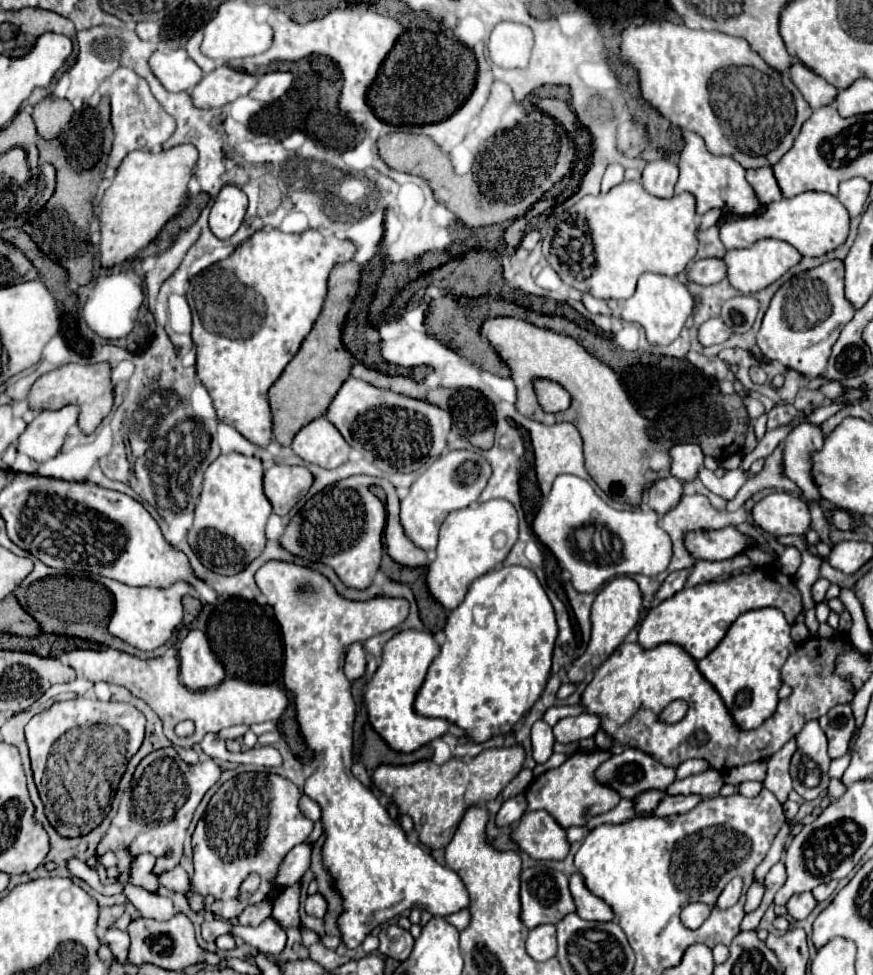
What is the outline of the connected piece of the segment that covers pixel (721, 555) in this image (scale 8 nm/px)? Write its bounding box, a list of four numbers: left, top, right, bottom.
[683,527,753,561]

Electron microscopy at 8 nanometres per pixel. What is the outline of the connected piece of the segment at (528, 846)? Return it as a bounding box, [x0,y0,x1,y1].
[511,811,569,861]

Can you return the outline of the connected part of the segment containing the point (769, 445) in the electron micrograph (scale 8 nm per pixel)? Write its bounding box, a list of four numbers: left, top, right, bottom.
[741,421,795,471]

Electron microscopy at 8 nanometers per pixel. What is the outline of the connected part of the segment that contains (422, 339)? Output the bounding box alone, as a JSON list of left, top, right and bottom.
[377,305,481,387]

